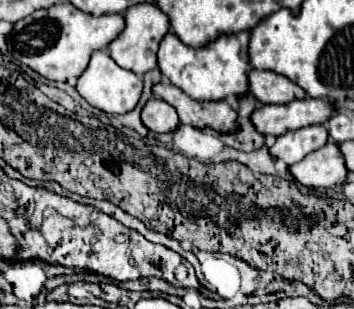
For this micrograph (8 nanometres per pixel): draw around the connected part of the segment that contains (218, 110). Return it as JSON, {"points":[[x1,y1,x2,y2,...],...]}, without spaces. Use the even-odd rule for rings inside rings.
{"points":[[162,81,154,85,154,97,168,101,176,107,178,117,184,125,192,125,196,129,210,127,218,133,238,133,240,127,236,123,236,111,228,105,228,101,204,103,190,99,182,89,172,85,170,81]]}

